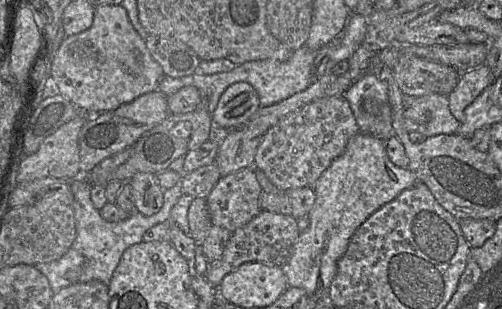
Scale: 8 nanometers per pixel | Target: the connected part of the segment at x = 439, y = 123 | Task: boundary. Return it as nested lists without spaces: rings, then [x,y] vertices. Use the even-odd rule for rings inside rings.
[[[429,94],[422,97],[409,97],[407,98],[418,98],[421,101],[425,102],[427,109],[429,111],[430,118],[425,124],[418,124],[417,132],[421,133],[426,137],[432,137],[440,134],[450,135],[458,133],[458,129],[461,123],[454,118],[449,109],[449,100],[448,95],[442,94]]]

